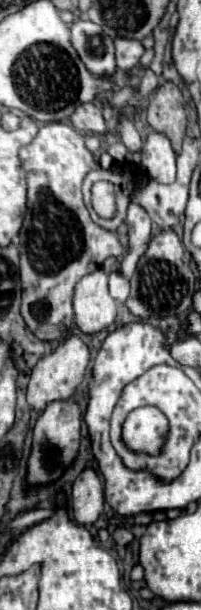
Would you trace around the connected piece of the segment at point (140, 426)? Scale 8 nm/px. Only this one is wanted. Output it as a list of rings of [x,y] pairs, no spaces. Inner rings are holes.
[[[154,406],[138,408],[126,418],[122,426],[122,442],[132,452],[158,456],[160,438],[164,438],[168,430],[170,430],[168,420],[158,408]]]

